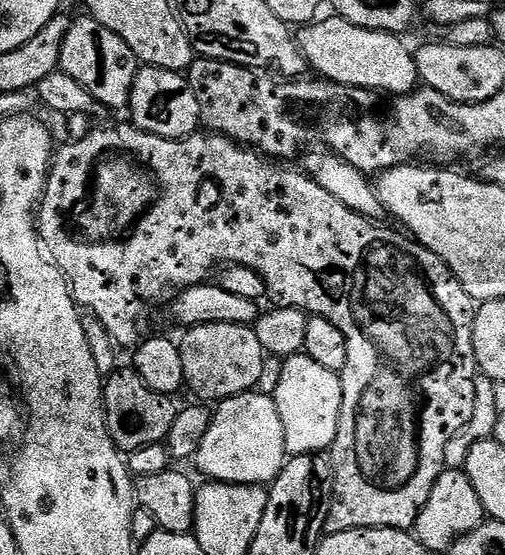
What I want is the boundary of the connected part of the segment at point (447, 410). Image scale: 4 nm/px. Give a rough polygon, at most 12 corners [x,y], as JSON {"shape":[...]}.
{"shape":[[223,134],[56,151],[121,348],[217,262],[347,340],[325,534],[412,531],[475,412],[447,263]]}

